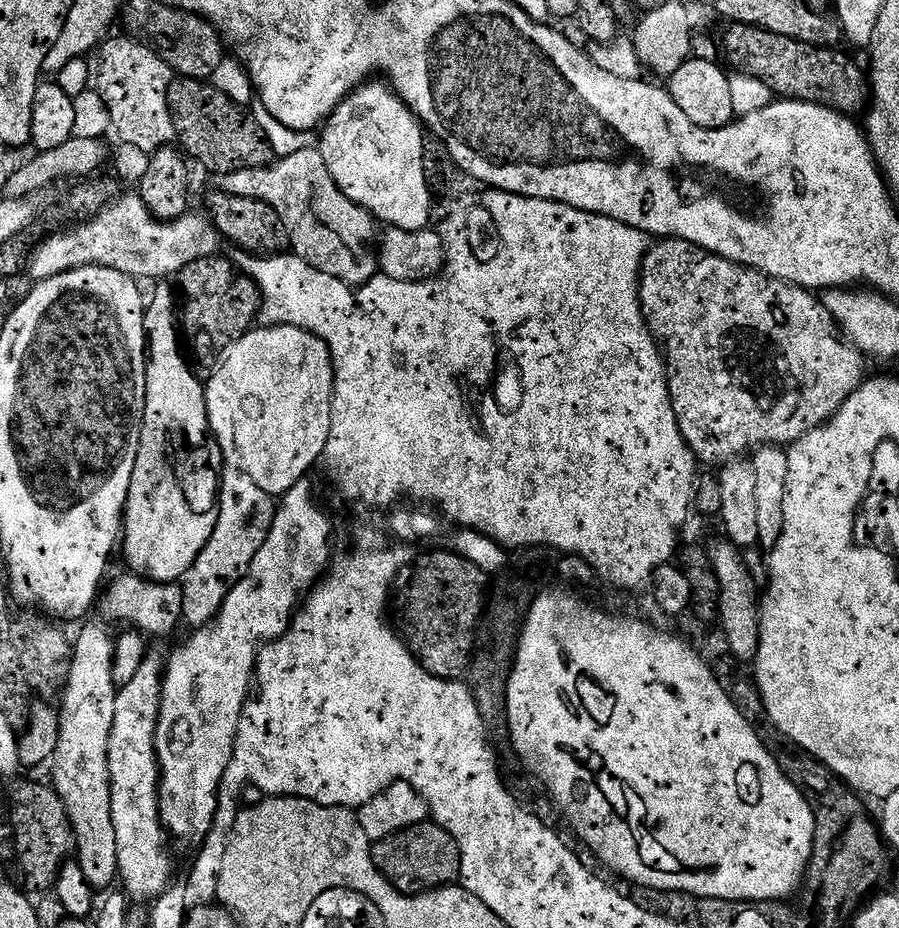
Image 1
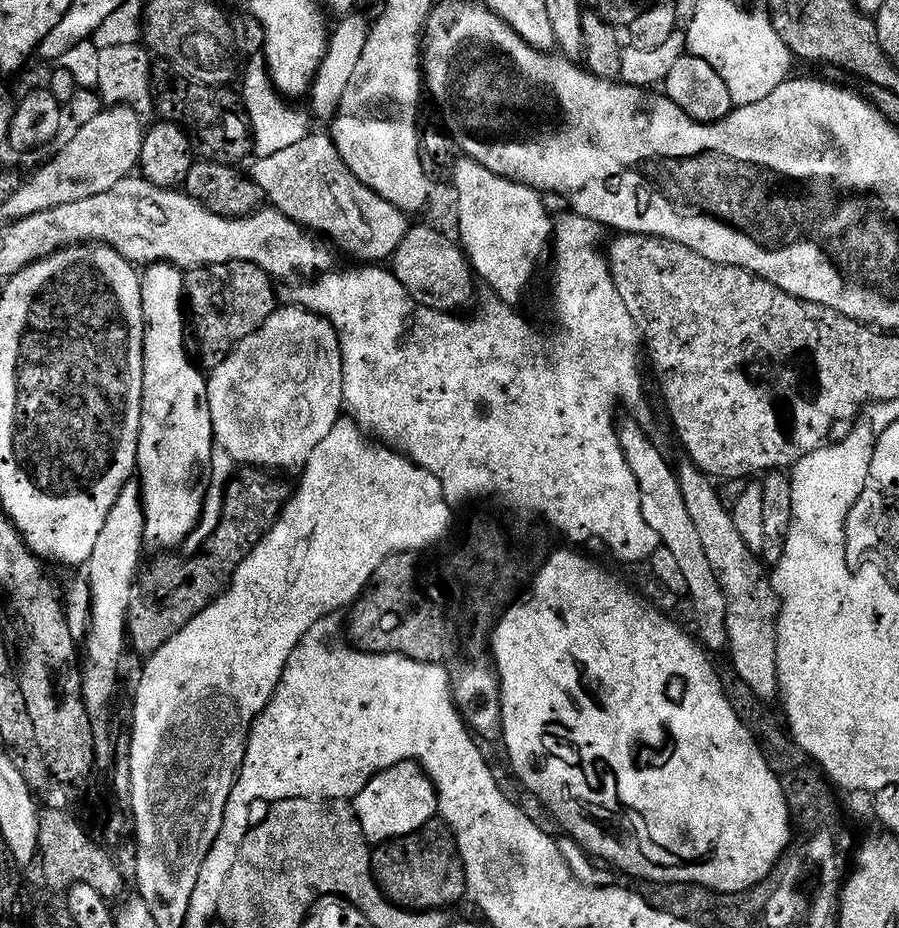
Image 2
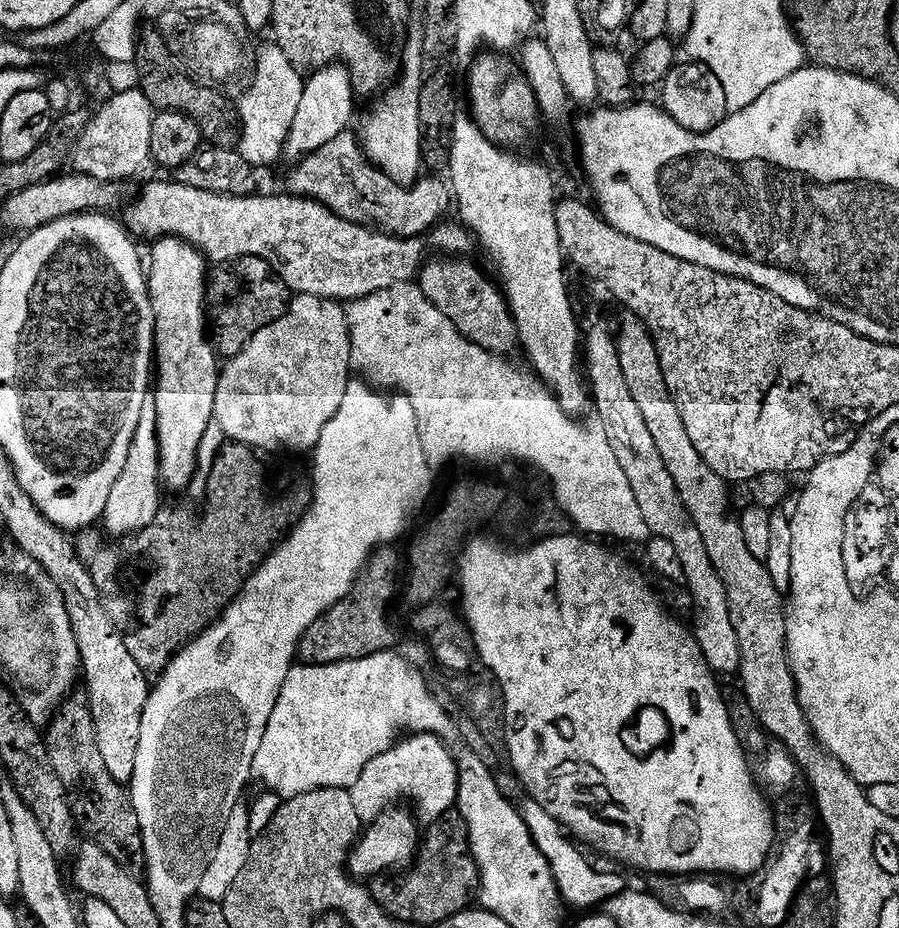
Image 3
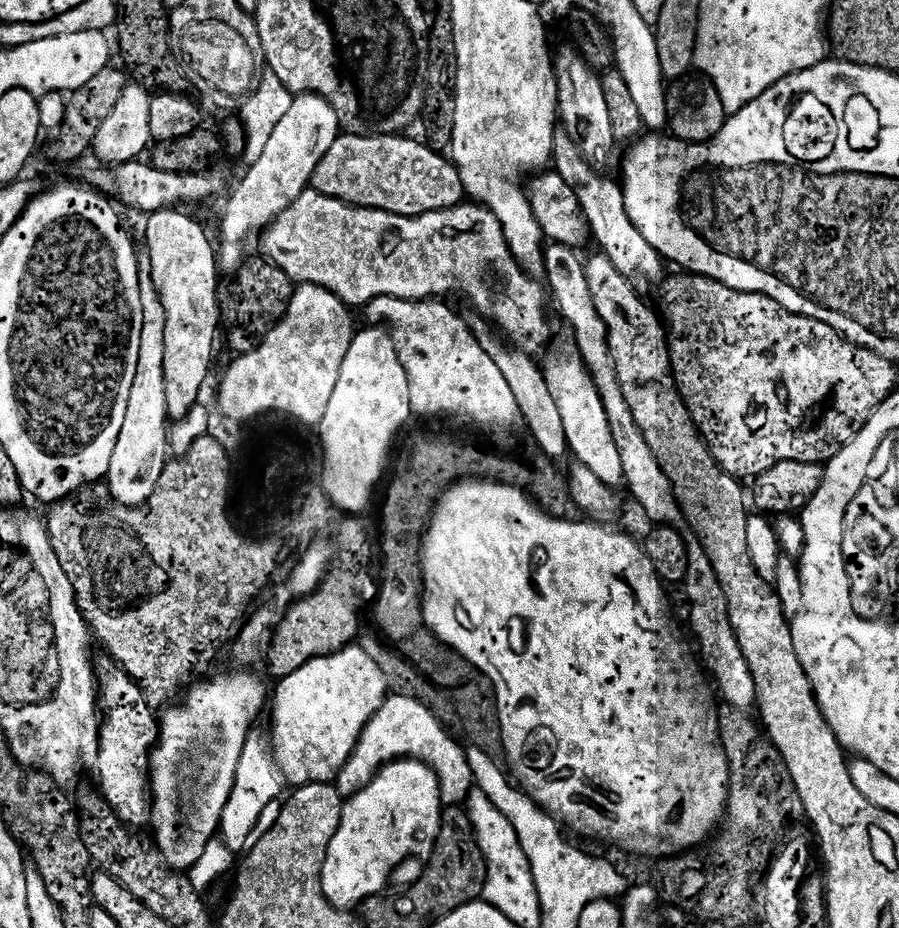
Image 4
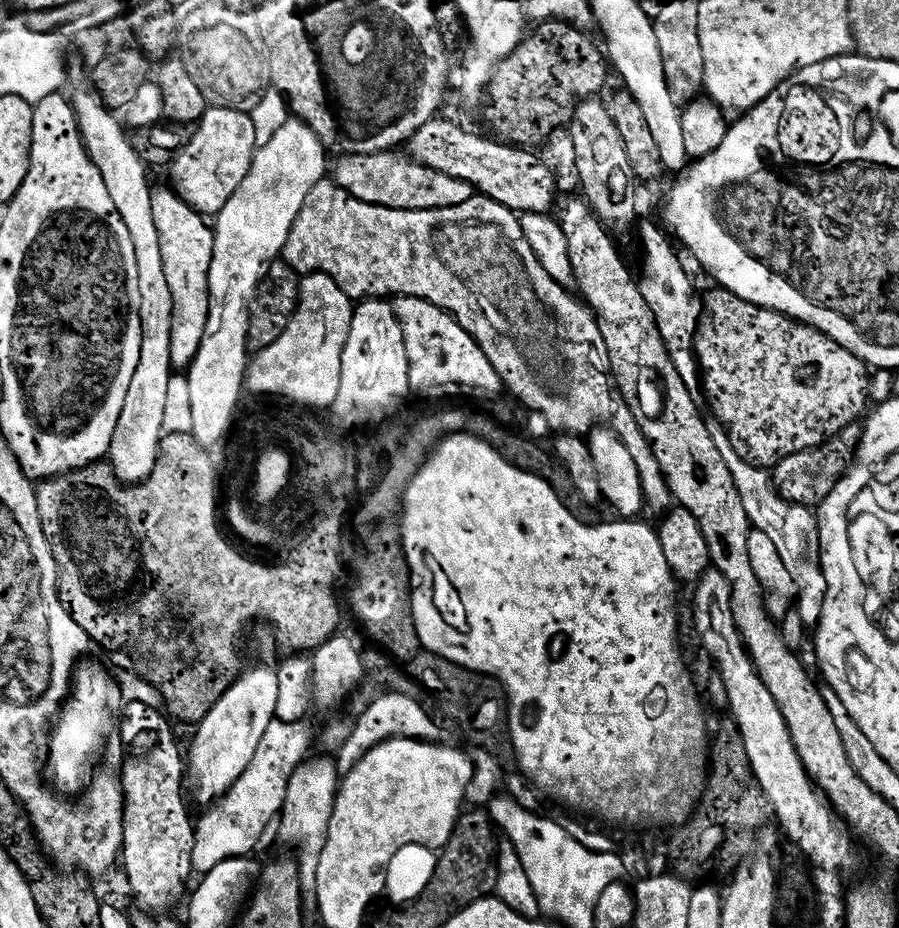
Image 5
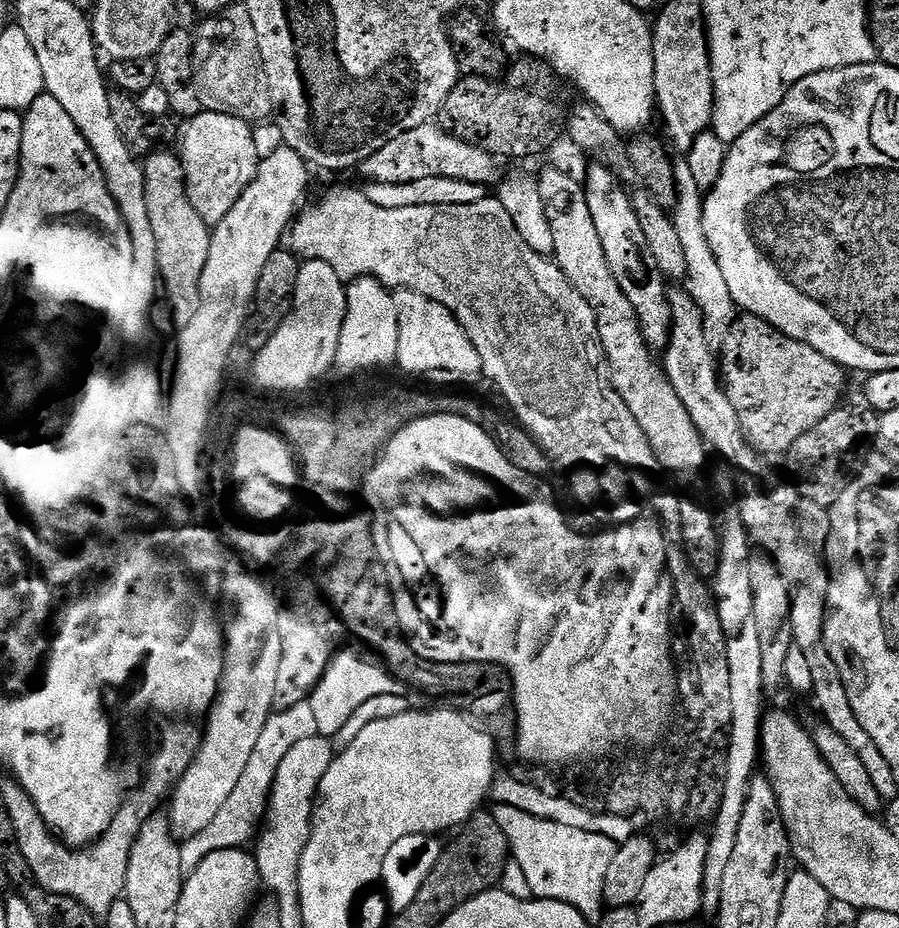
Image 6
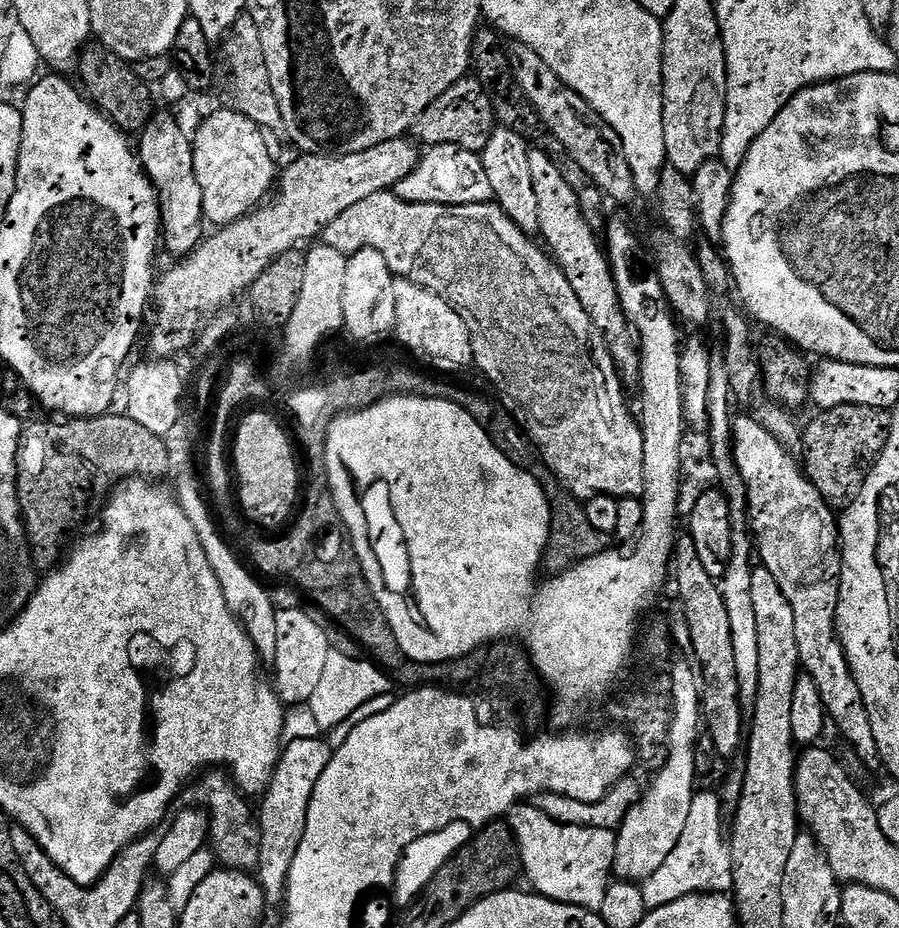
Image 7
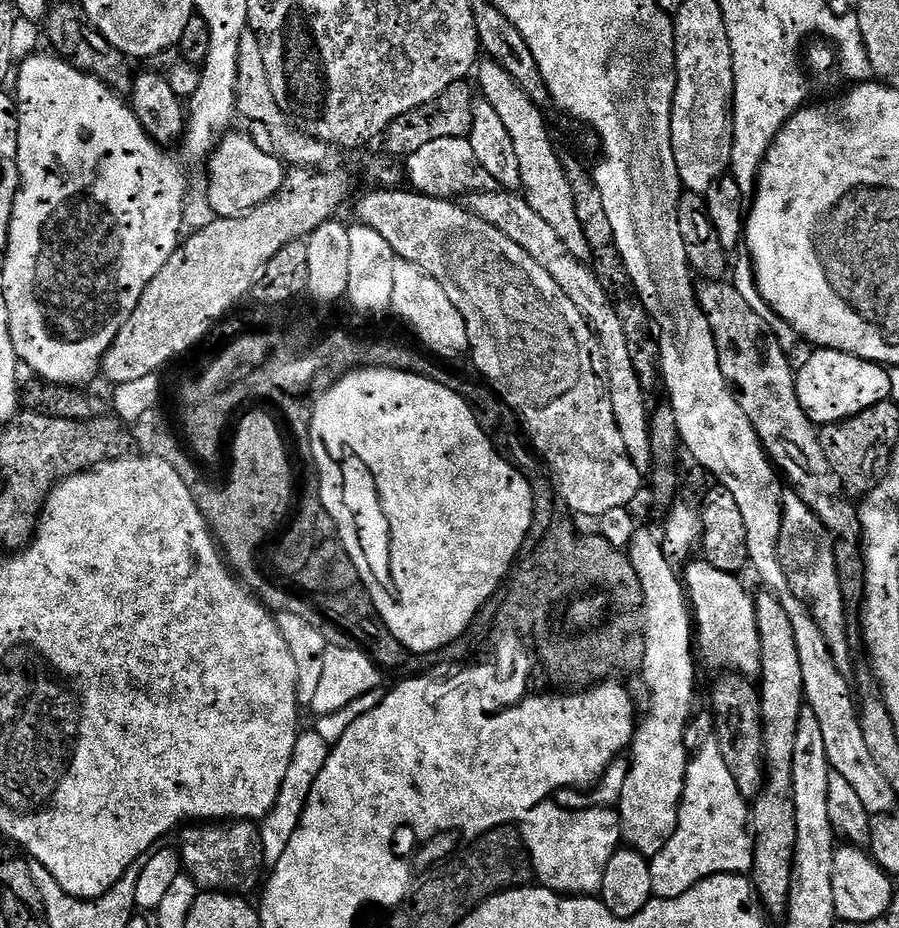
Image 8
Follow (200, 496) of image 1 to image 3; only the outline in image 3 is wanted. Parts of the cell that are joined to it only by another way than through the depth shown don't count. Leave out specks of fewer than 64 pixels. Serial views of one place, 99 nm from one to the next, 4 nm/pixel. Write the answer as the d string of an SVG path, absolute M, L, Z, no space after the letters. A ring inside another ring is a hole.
M175 236L157 239L152 248L152 264L147 265L148 297L154 325L154 399L156 402L156 433L160 447L160 483L165 489L180 492L196 472L200 443L213 423L216 391L221 369L216 368L217 349L206 331L206 261L200 249L191 248Z

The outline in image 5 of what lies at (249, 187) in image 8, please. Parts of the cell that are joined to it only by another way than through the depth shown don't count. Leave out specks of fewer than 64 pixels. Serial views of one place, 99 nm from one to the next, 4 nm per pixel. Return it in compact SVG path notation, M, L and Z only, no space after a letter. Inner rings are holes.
M210 106L193 132L170 166L172 184L200 215L217 216L249 173L257 149L255 124L247 112Z

